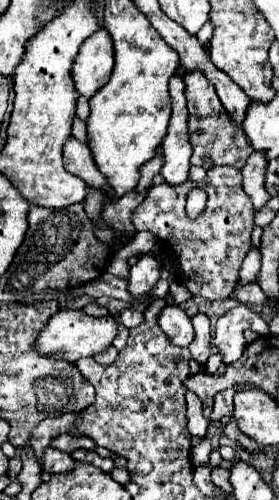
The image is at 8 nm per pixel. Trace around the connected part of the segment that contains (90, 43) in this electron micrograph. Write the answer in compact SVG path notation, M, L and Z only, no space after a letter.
M105 29L87 37L73 63L73 81L77 91L91 99L113 71L113 43Z

